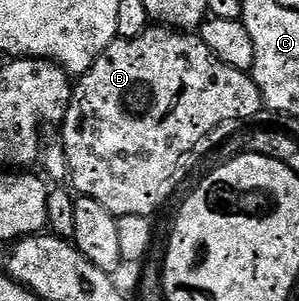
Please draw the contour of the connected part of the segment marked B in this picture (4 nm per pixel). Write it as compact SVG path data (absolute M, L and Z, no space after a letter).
M151 25L146 28L143 35L135 39L116 38L108 45L108 49L104 49L104 53L100 53L100 57L96 57L96 61L87 69L85 75L77 80L74 96L70 98L70 107L66 111L65 119L60 124L60 130L62 130L60 146L64 149L70 170L69 186L78 195L92 197L92 201L104 205L104 209L108 209L108 213L113 215L154 217L154 214L169 201L170 194L177 189L178 183L174 178L177 177L182 162L189 155L198 157L219 146L227 135L237 132L243 125L249 124L246 122L256 118L261 111L264 111L262 94L256 85L253 74L240 69L232 69L232 65L224 65L224 61L220 61L220 57L216 57L216 53L212 53L212 49L208 49L208 45L204 45L204 41L197 34L183 33L161 25Z

